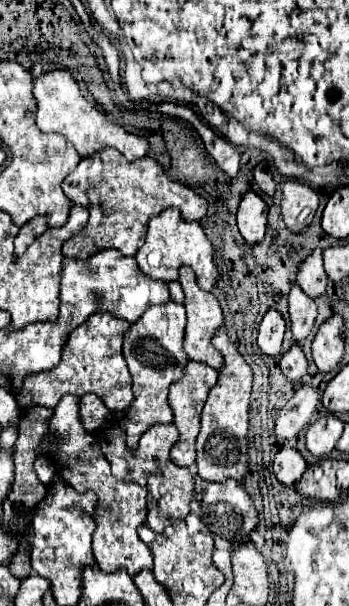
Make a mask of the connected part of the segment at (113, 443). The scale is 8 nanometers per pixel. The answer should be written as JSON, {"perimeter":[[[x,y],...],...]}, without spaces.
{"perimeter":[[[155,425],[147,431],[147,435],[141,437],[139,447],[135,451],[129,451],[125,445],[125,437],[119,427],[107,429],[100,435],[100,447],[105,455],[105,459],[111,463],[111,471],[115,479],[127,481],[127,483],[137,483],[143,485],[149,491],[147,505],[149,505],[149,515],[147,515],[147,525],[155,533],[163,533],[163,529],[171,521],[185,519],[191,509],[189,503],[193,501],[193,489],[195,489],[195,479],[187,467],[177,467],[169,451],[171,447],[179,441],[179,431],[175,425]]]}

